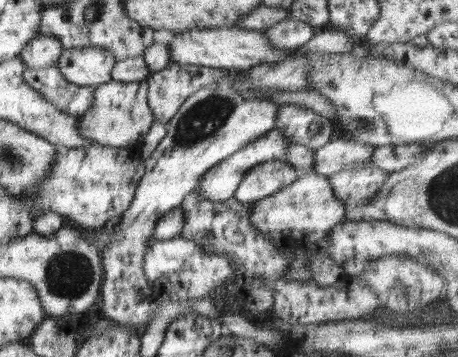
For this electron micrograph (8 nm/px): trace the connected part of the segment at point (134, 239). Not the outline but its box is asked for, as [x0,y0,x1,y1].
[100,84,279,334]

